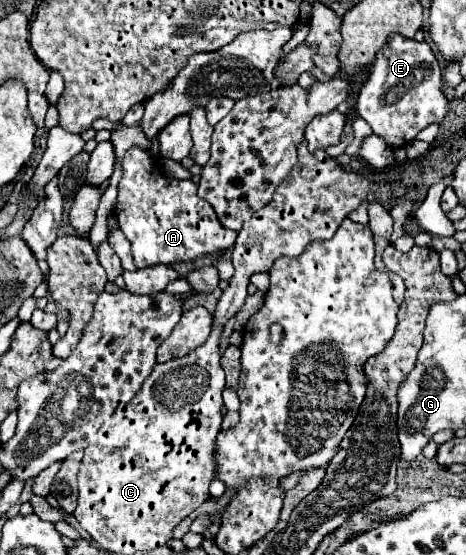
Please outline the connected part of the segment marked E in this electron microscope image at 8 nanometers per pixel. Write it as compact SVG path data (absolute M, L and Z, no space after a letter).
M392 33L368 69L368 79L356 97L356 109L388 147L404 147L430 123L442 123L450 109L450 99L444 91L442 67L432 47L426 41Z

